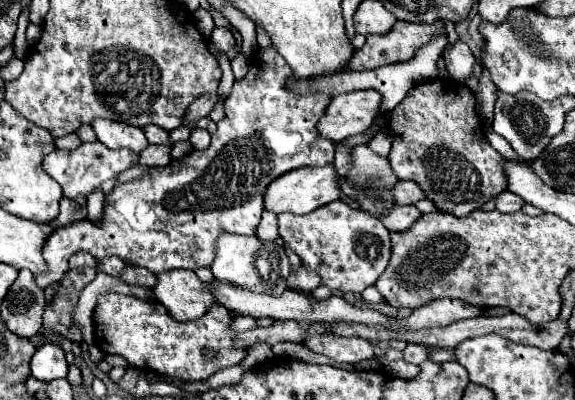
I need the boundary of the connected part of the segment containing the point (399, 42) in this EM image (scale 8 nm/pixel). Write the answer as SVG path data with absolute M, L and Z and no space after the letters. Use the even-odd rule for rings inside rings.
M397 20L395 28L385 36L367 36L367 42L361 50L355 50L349 60L349 70L373 70L377 66L395 64L411 60L413 54L427 44L435 35L445 34L443 22L433 24L413 24Z

